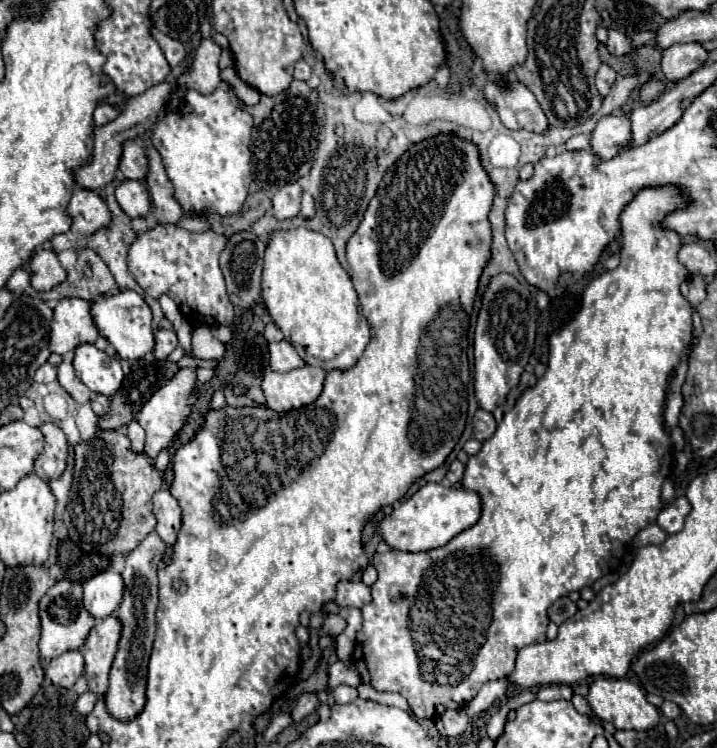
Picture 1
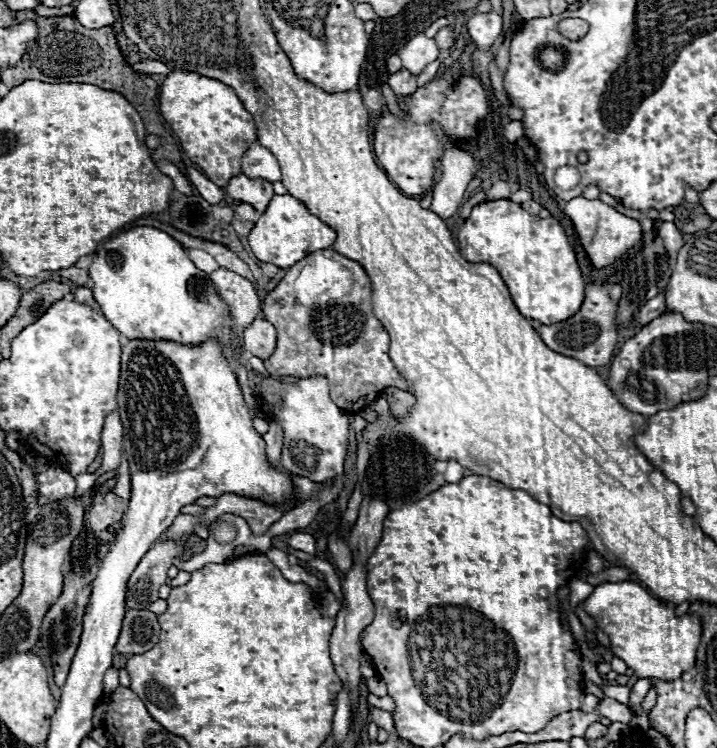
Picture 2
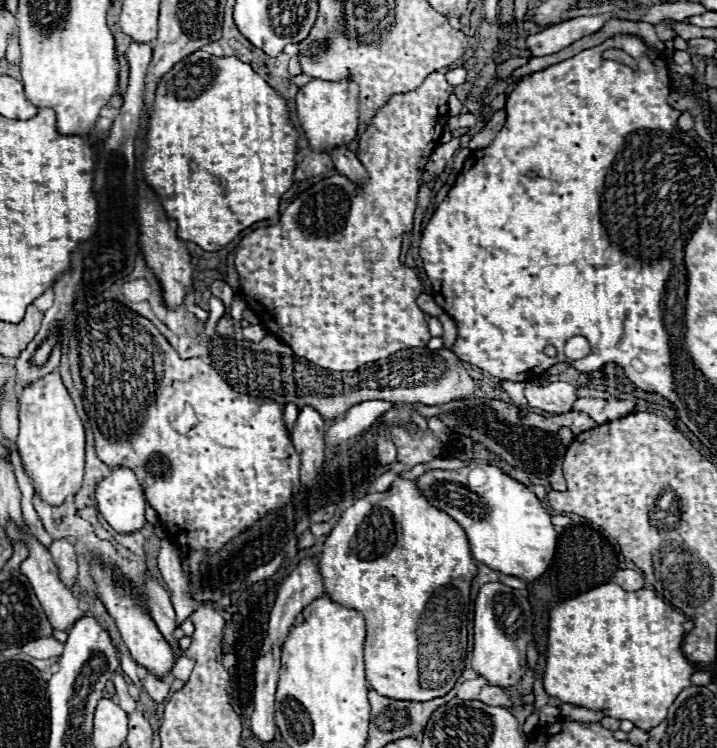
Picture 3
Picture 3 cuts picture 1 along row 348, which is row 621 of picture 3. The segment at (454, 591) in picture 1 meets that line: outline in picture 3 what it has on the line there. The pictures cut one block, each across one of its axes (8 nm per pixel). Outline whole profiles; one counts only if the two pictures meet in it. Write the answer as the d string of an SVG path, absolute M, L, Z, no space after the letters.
M604 584L562 600L550 610L544 690L566 704L604 710L606 716L630 720L648 732L664 720L668 708L676 696L692 684L690 676L696 672L694 664L684 658L680 648L684 638L684 620L686 616L682 612L670 608L654 590L646 588L638 592L624 592L618 584Z

